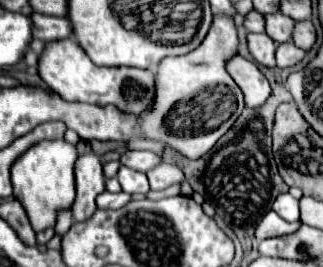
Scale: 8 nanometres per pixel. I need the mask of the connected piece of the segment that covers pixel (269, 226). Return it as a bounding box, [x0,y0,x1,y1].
[255,210,301,240]

